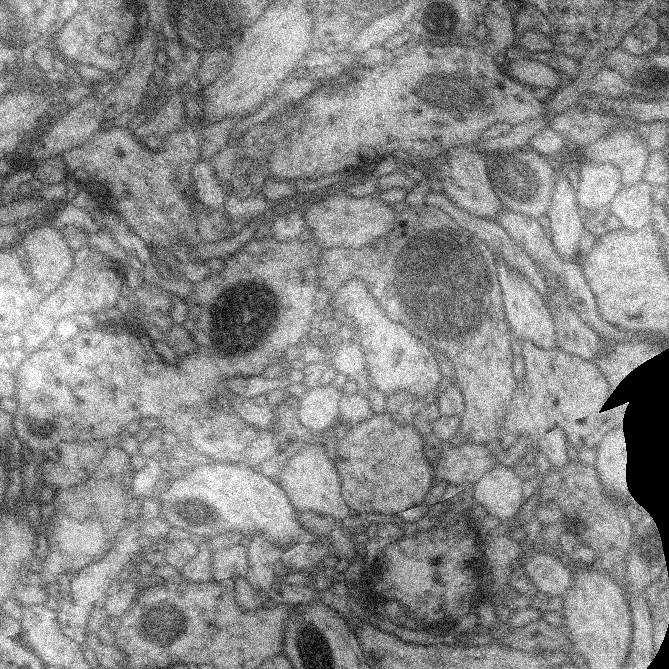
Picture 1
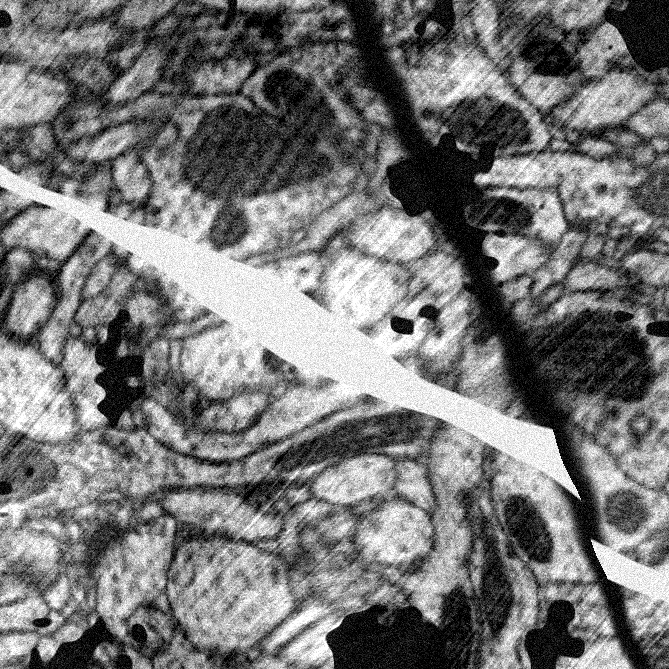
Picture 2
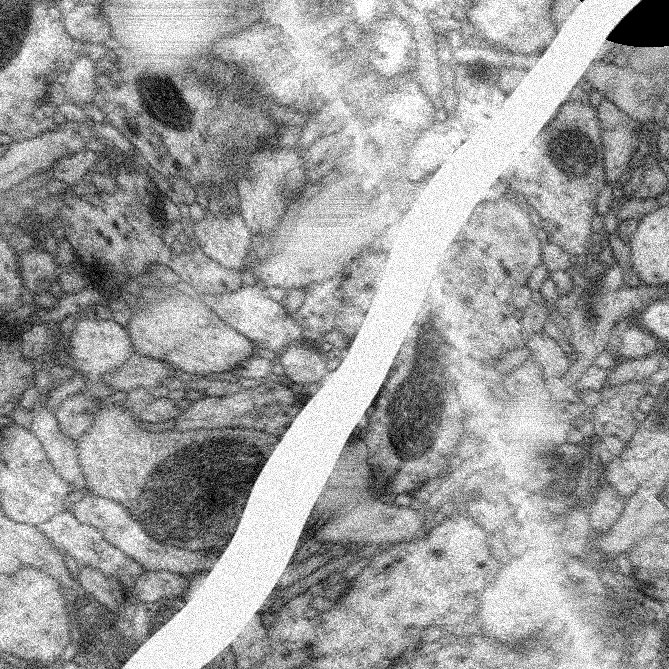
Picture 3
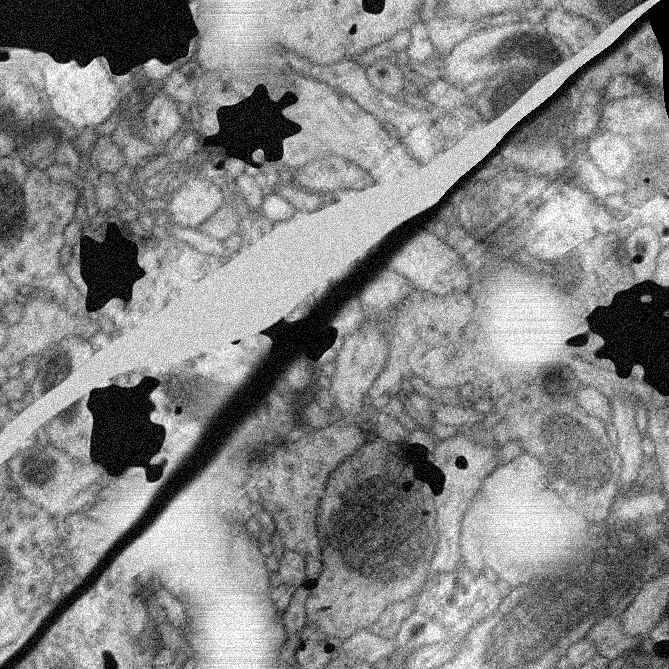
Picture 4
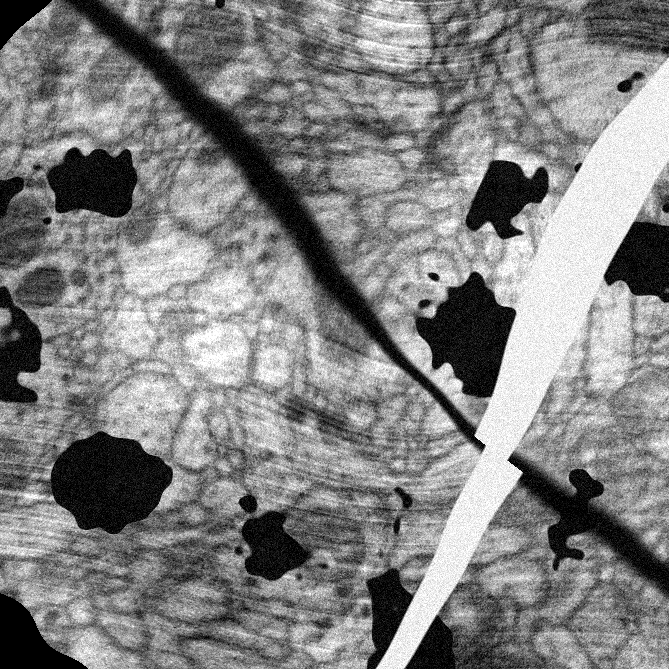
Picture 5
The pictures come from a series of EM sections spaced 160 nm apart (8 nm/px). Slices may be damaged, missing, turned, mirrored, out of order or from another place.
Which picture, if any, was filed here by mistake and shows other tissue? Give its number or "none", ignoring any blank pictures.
2

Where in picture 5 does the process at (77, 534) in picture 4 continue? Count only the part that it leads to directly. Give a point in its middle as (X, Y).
(129, 332)

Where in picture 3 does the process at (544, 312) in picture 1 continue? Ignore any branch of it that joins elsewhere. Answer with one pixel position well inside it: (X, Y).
(112, 521)

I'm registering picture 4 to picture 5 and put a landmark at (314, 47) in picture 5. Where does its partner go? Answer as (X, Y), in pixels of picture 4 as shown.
(64, 154)

